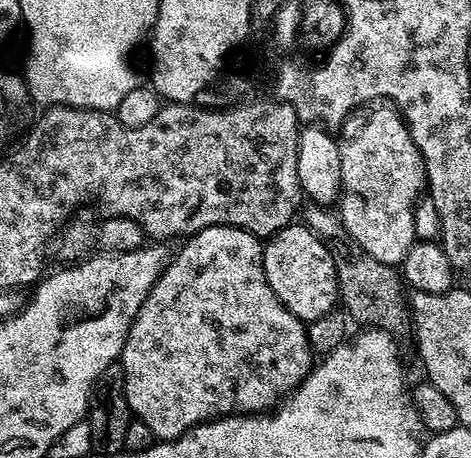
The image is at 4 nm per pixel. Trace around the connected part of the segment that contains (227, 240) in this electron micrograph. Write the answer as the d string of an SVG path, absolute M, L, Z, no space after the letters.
M207 227L189 235L183 240L180 252L173 254L164 267L164 271L154 281L146 301L142 301L142 309L134 317L134 321L128 330L128 336L124 342L124 348L118 360L124 369L124 392L128 408L132 410L135 418L141 419L149 426L150 433L154 433L157 441L177 439L184 435L191 427L199 423L207 423L211 420L221 418L225 415L250 415L253 413L264 413L275 408L285 397L295 391L297 385L303 381L308 372L314 366L314 352L308 344L308 333L305 324L270 289L270 281L266 281L264 272L264 243L257 236L237 227Z

